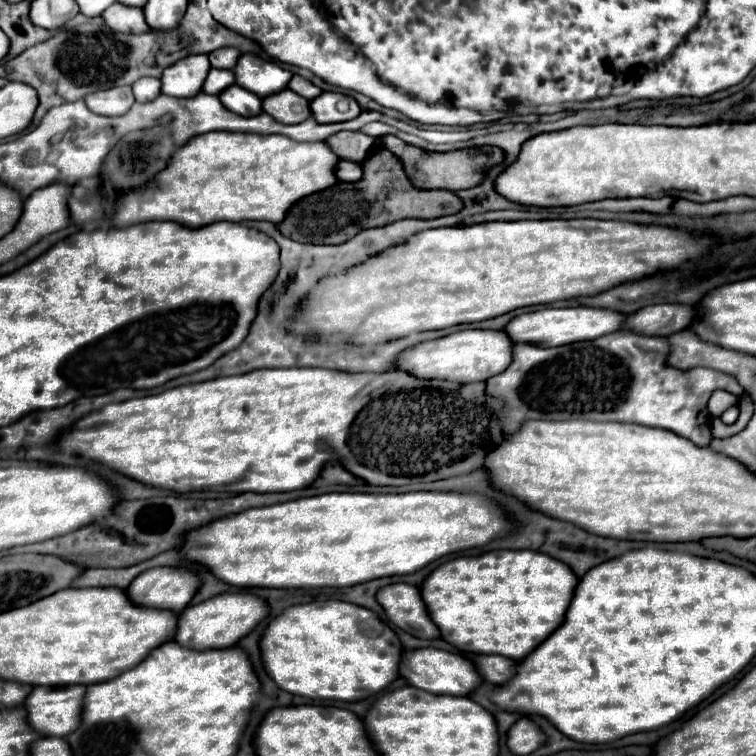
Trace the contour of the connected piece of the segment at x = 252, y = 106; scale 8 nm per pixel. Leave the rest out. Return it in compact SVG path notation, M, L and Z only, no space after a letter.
M236 84L220 94L220 102L240 116L256 116L262 112L262 98L256 98L256 94Z

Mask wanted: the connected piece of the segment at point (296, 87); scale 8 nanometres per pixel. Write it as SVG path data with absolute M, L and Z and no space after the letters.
M292 76L292 82L288 84L288 88L290 90L294 90L296 94L300 94L300 96L304 96L304 98L308 98L308 100L312 100L312 98L316 98L322 90L318 88L318 86L314 86L310 80L306 80L306 78L302 78L302 76Z

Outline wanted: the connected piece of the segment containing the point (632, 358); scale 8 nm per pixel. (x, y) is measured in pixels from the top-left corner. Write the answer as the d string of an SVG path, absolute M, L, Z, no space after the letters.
M634 332L606 334L596 340L574 342L558 348L540 348L534 344L514 344L514 360L502 372L486 380L488 394L492 398L504 398L504 418L500 426L504 432L516 432L524 420L598 420L598 422L634 422L650 428L670 430L682 438L688 438L696 446L710 444L710 414L706 404L714 390L726 390L734 396L742 394L742 386L730 374L712 368L678 370L666 364L668 342L656 336L638 336Z

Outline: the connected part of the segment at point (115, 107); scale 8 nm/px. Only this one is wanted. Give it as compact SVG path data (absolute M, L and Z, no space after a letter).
M114 86L110 90L102 90L96 94L88 94L84 98L86 106L100 116L122 116L134 104L130 86Z

